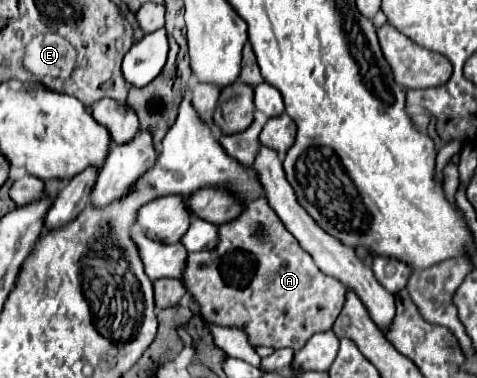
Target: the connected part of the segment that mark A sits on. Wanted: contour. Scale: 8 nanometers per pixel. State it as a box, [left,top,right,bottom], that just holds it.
[182,197,346,351]

